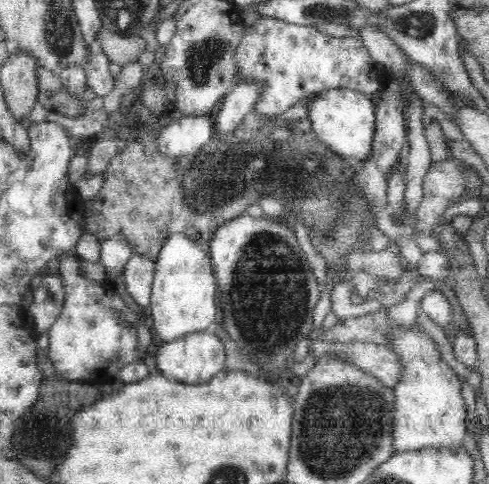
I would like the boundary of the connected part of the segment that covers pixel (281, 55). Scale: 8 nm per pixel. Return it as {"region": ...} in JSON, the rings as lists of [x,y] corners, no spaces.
{"region":[[[261,17],[251,26],[246,27],[244,38],[236,49],[235,61],[236,66],[240,69],[240,79],[228,91],[232,91],[244,80],[254,80],[258,84],[264,84],[260,101],[252,109],[262,116],[268,116],[268,118],[282,114],[289,107],[296,105],[297,101],[306,100],[310,95],[326,88],[352,88],[375,98],[379,89],[382,89],[382,83],[388,81],[388,72],[384,69],[384,64],[372,59],[360,38],[353,36],[338,39],[338,37],[330,37],[330,35],[320,33],[316,26],[296,25],[282,21],[282,19],[274,19],[274,17]]]}

